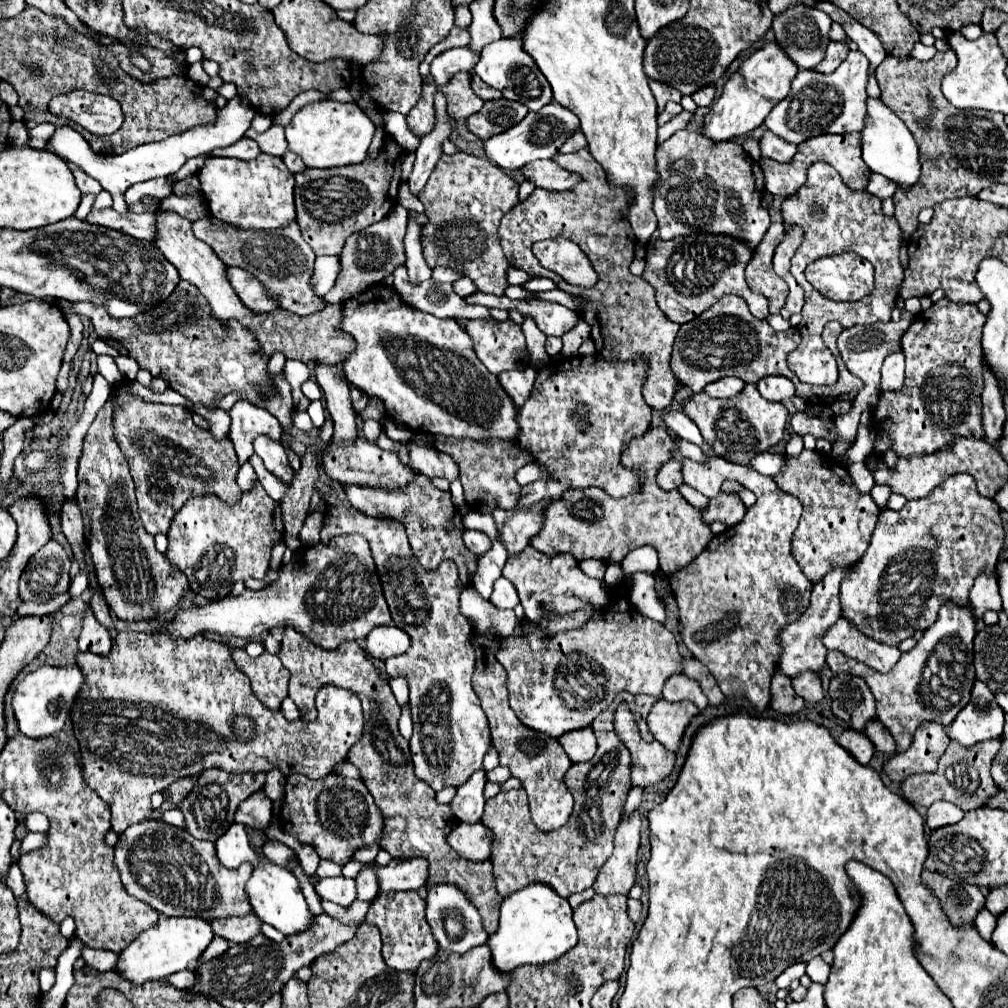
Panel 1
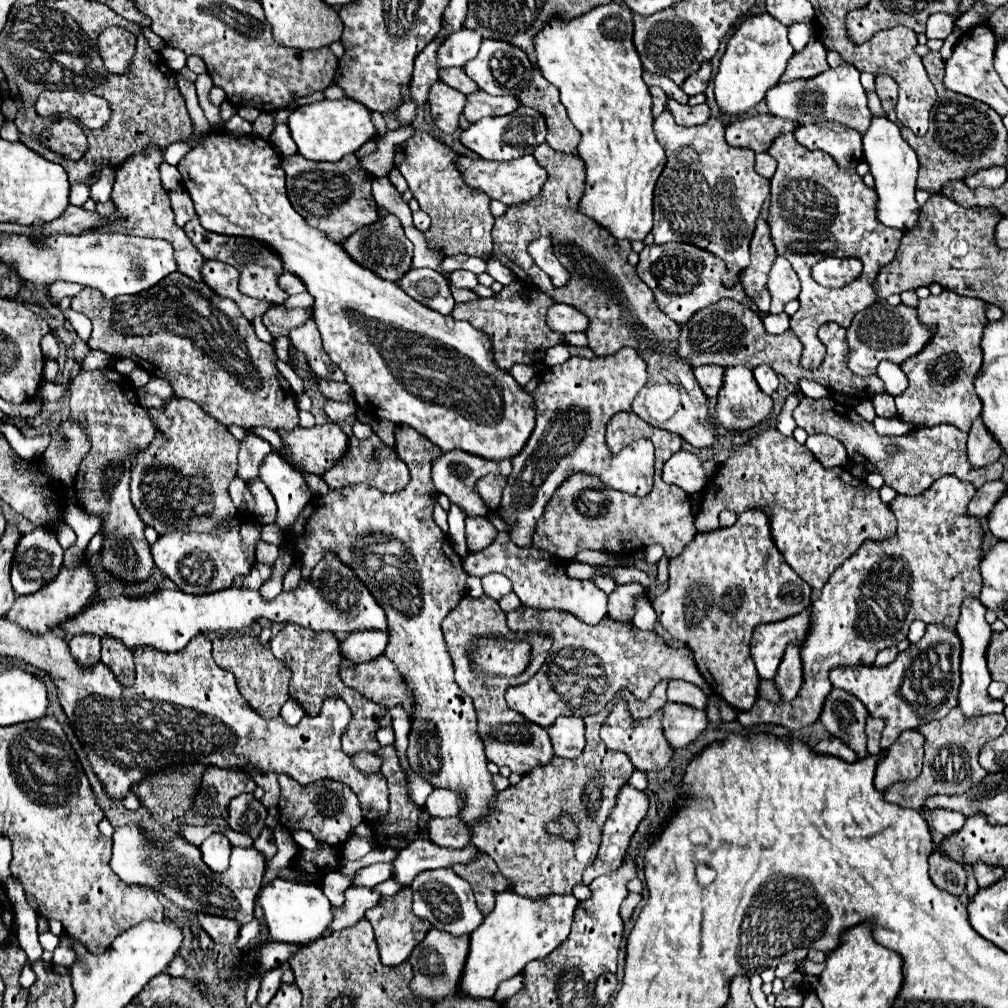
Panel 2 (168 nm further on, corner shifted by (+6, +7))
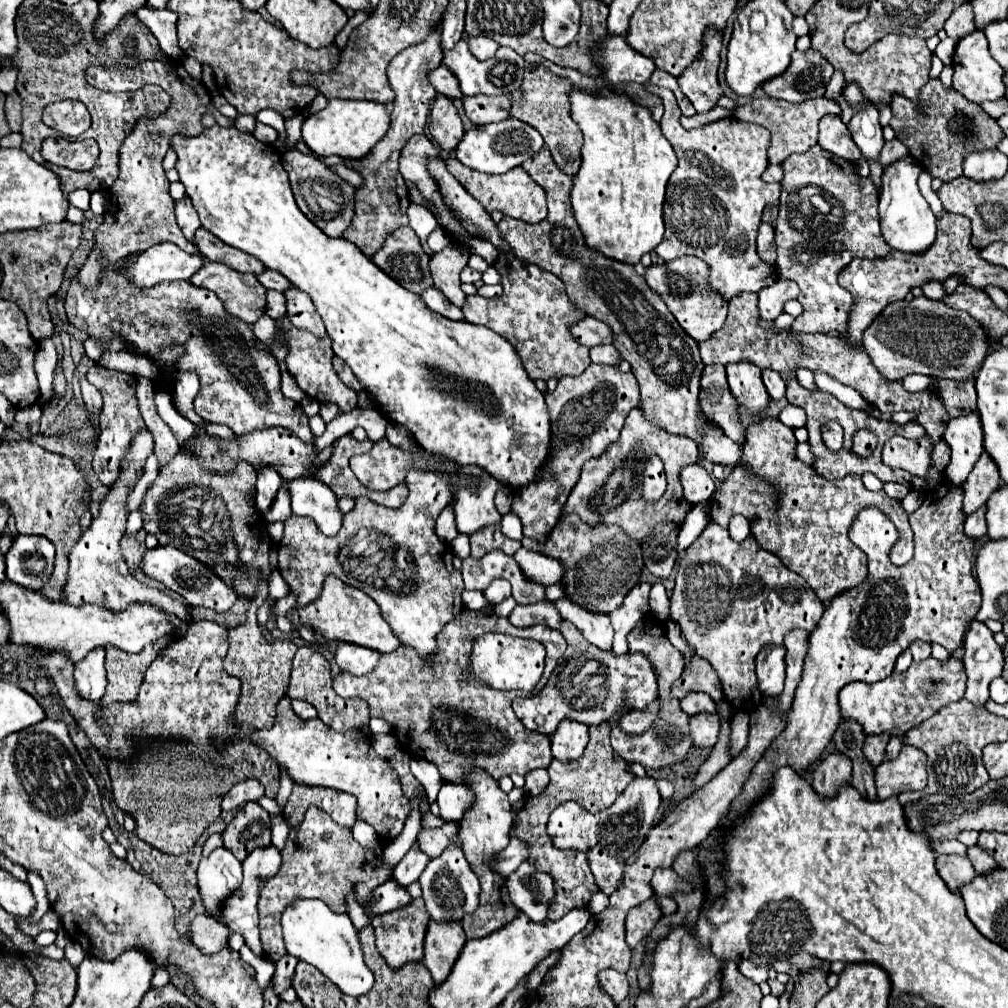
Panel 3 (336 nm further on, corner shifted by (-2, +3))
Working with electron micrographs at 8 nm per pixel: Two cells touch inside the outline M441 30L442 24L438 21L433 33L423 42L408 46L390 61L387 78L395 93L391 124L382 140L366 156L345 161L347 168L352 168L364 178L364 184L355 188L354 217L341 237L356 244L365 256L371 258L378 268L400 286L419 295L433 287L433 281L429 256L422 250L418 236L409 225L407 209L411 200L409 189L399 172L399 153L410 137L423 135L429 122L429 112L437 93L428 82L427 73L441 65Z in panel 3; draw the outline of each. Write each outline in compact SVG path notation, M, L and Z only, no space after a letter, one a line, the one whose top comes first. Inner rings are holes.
M438 21L433 33L423 42L408 46L390 61L387 78L395 93L391 124L382 140L379 140L374 148L366 153L366 156L345 161L347 168L352 168L364 178L364 184L355 188L354 217L341 237L356 244L368 258L377 254L385 244L386 238L395 229L409 225L407 209L411 200L409 189L399 172L399 153L410 137L423 135L427 122L429 122L429 112L437 93L428 82L427 73L430 72L430 69L441 65L443 57L441 30L442 24L441 21Z
M410 225L395 229L372 262L400 286L415 294L433 287L429 256Z

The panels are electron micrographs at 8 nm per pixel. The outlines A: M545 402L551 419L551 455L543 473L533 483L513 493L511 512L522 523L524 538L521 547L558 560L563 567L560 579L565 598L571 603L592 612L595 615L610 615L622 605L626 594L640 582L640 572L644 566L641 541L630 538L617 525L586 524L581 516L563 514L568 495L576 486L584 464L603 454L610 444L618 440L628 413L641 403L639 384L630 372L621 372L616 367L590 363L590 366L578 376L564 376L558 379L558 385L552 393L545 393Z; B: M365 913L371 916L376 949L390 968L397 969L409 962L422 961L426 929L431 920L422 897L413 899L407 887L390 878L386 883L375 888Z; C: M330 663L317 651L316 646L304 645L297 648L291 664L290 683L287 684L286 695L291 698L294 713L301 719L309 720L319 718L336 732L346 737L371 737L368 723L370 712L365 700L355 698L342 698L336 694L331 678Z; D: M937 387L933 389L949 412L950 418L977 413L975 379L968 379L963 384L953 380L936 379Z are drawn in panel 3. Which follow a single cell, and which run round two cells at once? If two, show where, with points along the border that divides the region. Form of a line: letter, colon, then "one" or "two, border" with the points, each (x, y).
A: two, border (563, 514), (544, 540), (541, 541), (524, 535)
B: two, border (413, 901), (398, 909), (371, 916)
C: two, border (291, 699), (299, 698), (307, 701), (315, 709), (317, 716)
D: one

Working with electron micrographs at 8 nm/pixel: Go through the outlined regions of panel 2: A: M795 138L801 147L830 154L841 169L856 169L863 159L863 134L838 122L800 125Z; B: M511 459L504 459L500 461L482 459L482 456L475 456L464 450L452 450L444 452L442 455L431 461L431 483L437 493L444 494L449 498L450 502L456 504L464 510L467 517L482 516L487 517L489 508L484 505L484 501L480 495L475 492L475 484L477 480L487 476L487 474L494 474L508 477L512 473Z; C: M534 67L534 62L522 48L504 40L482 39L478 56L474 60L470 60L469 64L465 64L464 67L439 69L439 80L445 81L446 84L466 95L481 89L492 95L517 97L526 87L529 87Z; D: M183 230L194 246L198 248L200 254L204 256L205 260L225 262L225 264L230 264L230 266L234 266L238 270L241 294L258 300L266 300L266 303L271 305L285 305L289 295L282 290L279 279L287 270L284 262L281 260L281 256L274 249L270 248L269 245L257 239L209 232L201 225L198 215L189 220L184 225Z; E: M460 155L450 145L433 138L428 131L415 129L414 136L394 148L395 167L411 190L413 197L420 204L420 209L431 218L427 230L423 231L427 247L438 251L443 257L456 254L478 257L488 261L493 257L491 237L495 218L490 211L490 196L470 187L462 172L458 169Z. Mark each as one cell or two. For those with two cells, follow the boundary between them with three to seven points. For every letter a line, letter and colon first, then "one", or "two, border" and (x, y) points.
A: one
B: one
C: two, border (463, 67), (463, 71), (481, 88)
D: one
E: one

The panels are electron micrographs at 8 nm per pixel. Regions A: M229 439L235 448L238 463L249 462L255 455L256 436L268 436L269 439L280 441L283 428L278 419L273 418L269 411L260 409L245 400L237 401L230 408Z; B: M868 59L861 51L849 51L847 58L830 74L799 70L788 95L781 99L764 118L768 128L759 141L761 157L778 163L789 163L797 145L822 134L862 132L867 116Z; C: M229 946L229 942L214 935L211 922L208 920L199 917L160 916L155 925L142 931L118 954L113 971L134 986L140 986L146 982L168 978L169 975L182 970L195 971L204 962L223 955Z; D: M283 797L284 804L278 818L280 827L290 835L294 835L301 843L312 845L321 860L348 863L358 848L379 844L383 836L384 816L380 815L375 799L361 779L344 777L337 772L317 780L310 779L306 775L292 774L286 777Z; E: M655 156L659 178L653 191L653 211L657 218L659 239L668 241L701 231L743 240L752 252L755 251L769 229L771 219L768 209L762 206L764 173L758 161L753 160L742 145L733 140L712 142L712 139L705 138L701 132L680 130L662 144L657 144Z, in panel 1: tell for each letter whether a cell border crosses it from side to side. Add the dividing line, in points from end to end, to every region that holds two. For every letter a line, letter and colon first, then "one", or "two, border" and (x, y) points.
A: one
B: two, border (767, 130), (778, 134), (796, 146)
C: two, border (215, 936), (196, 960), (196, 968)
D: one
E: one

